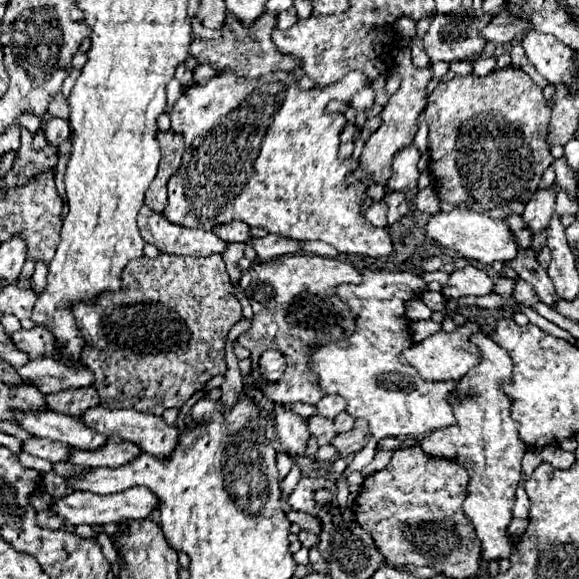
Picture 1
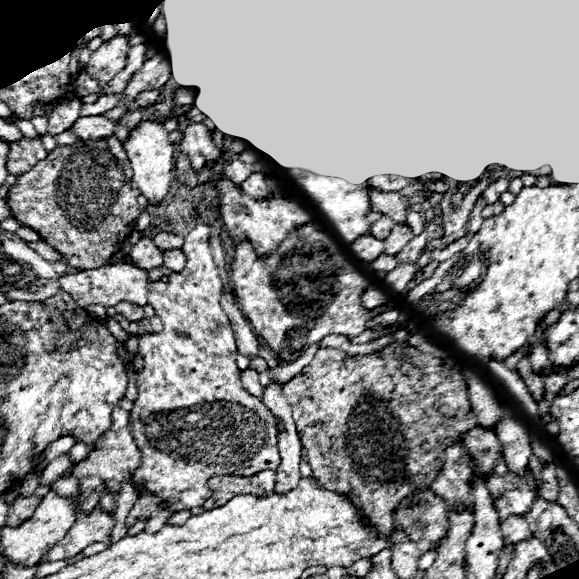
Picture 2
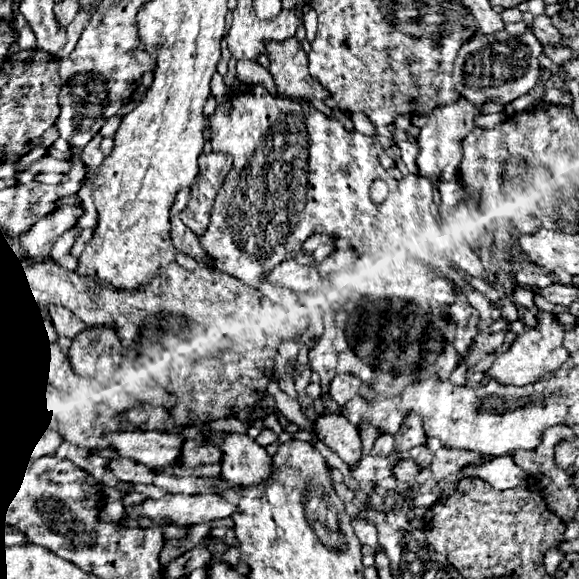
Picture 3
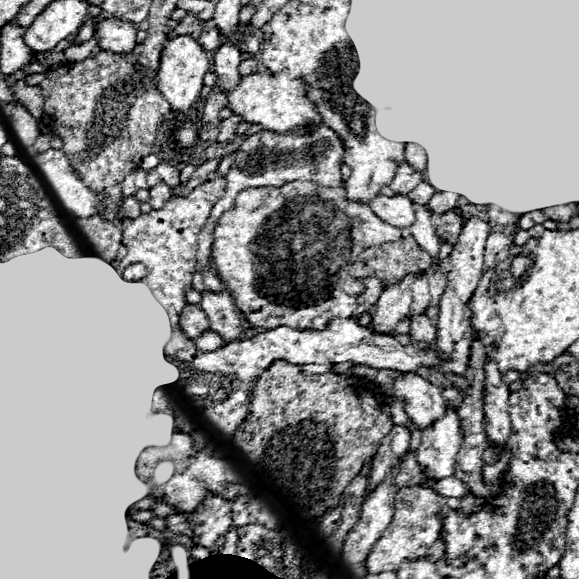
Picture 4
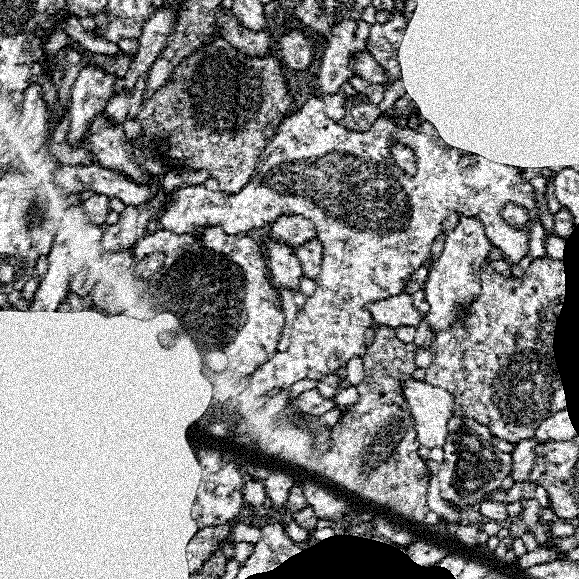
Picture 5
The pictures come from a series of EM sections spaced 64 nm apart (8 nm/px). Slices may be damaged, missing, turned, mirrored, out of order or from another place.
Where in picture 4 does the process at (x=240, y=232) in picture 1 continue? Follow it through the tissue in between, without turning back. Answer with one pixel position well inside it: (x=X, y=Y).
(x=194, y=323)

